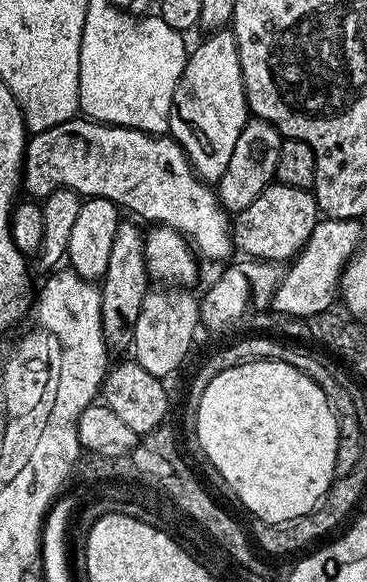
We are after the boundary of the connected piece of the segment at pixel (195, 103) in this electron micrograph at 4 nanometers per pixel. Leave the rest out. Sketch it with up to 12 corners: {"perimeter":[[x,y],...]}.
{"perimeter":[[232,29],[172,83],[169,134],[220,182],[251,117]]}

